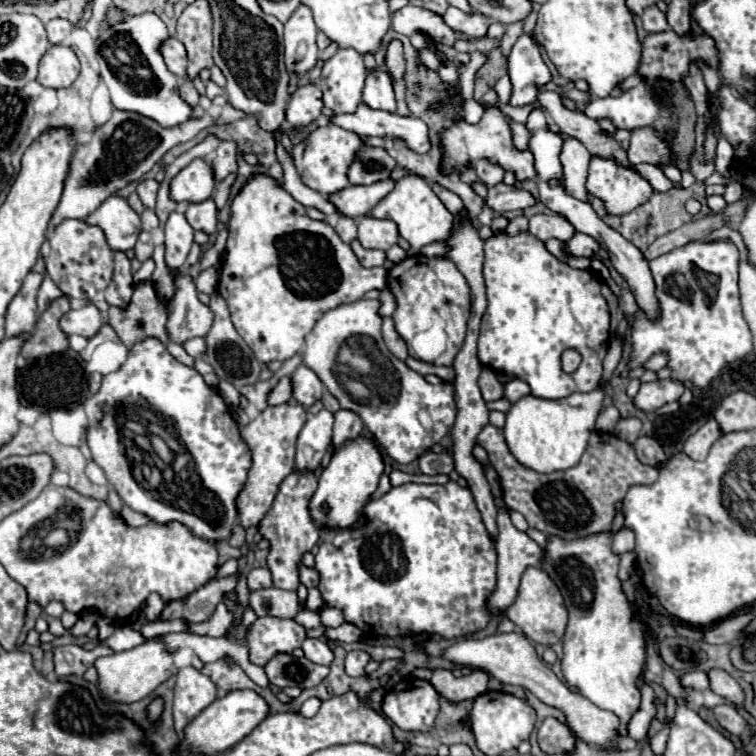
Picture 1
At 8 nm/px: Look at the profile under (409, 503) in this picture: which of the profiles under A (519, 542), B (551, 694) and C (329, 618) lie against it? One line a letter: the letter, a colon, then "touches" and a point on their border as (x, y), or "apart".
A: touches (496, 578)
B: touches (461, 639)
C: touches (338, 609)

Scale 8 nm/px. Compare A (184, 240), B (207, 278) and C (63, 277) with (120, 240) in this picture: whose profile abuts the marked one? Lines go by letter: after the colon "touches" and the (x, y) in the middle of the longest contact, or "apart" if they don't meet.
A: apart
B: apart
C: touches (102, 233)

